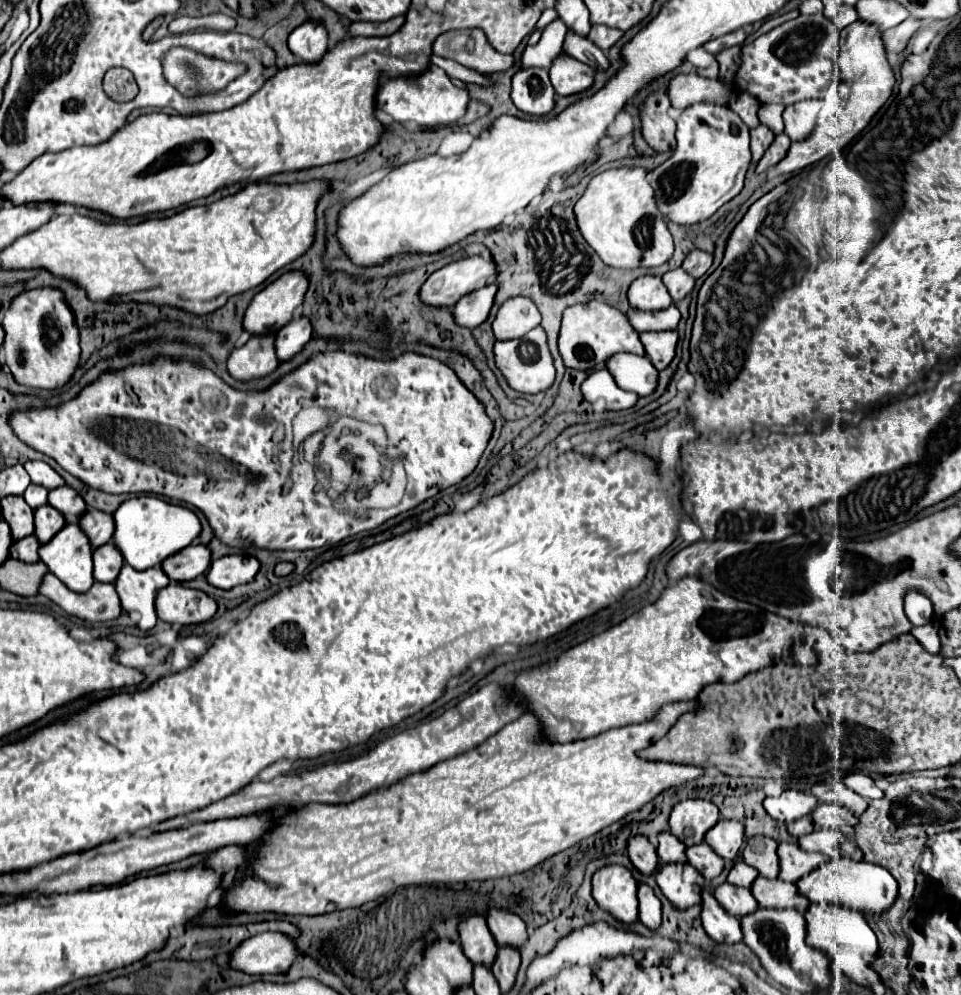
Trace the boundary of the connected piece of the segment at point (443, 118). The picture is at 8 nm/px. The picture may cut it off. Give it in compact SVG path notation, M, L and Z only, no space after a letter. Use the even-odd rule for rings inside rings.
M431 67L417 79L385 79L377 93L377 107L385 109L397 123L411 127L435 127L457 123L467 109L469 93L457 89L443 69Z

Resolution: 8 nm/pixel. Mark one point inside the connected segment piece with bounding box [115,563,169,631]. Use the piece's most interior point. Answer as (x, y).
(137, 589)

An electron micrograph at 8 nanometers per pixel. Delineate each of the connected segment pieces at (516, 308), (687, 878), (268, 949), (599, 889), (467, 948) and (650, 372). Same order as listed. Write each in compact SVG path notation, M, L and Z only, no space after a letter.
M511 297L499 307L497 317L493 321L493 333L495 333L495 339L499 341L519 339L539 323L541 323L541 317L531 299Z
M659 863L655 871L661 893L677 907L687 909L701 901L703 875L689 863Z
M261 933L245 939L231 953L229 967L247 975L285 973L299 955L291 949L291 939L279 933Z
M605 865L591 879L593 897L599 901L599 907L623 923L635 923L639 919L635 885L635 877L623 865Z
M473 915L463 919L457 929L459 929L463 951L471 959L471 963L481 963L491 967L491 961L495 961L497 945L487 927L487 921L481 915L479 917Z
M617 353L607 361L607 369L621 385L621 389L635 391L639 397L651 395L657 387L657 369L649 357L639 357L631 353Z

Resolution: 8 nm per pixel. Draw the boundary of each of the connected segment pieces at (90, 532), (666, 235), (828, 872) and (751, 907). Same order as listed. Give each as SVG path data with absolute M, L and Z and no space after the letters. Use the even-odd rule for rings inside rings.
M87 509L79 517L79 527L89 537L93 549L97 549L99 545L105 545L113 537L113 533L115 533L113 515L111 513L103 513L99 509Z
M641 167L609 169L595 175L575 205L575 217L583 239L607 267L649 269L663 265L673 255L671 233L655 205L647 173Z
M849 857L829 859L827 863L817 867L809 875L801 877L797 881L797 887L813 903L817 903L819 895L823 895L823 897L831 897L833 901L847 905L851 909L859 909L861 913L883 913L885 909L889 909L893 905L893 901L897 897L897 881L885 867L865 863L865 861L851 861ZM875 875L879 875L879 879L875 879Z
M721 883L715 891L713 891L715 899L719 901L719 905L735 915L735 917L743 917L751 911L755 911L759 905L755 901L755 897L751 897L751 891L745 887L735 887L731 883Z

